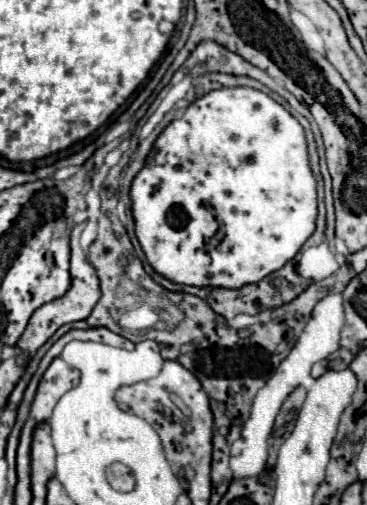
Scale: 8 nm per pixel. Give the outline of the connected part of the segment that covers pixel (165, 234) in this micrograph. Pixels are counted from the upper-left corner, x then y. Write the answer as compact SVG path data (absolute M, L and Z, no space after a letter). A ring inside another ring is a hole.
M250 87L216 89L196 99L154 143L154 163L132 181L136 237L156 273L184 285L240 289L288 263L316 229L316 179L308 165L302 125L272 97Z

